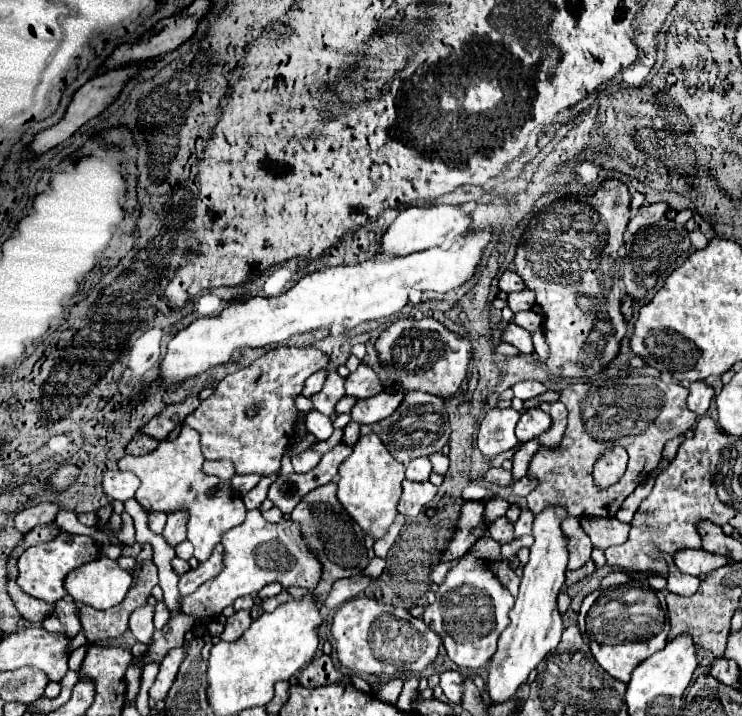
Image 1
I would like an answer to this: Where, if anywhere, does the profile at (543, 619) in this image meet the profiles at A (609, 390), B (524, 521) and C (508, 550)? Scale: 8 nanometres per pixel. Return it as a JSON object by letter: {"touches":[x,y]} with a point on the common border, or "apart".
{"A":{"touches":[554,504]},"B":{"touches":[532,524]},"C":{"touches":[533,542]}}

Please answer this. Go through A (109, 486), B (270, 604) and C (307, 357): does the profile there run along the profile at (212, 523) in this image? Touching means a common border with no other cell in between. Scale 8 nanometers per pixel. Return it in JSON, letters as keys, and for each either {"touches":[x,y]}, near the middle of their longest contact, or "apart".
{"A":{"touches":[135,475]},"B":"apart","C":{"touches":[200,438]}}

